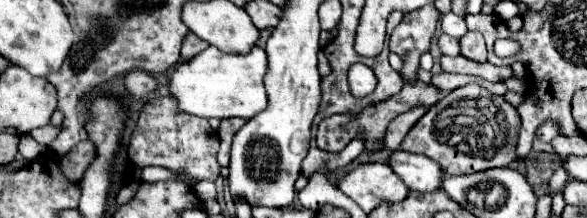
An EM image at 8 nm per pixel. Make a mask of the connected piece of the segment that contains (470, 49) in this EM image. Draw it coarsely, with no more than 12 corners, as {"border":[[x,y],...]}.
{"border":[[468,31],[460,39],[462,55],[482,63],[487,48],[480,33]]}

